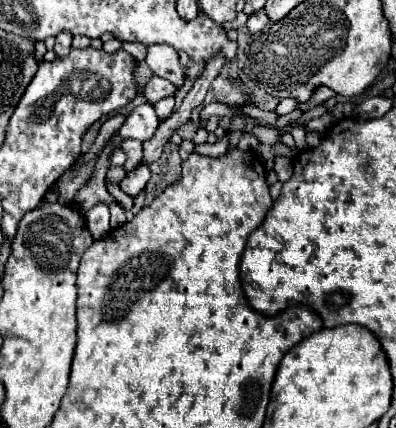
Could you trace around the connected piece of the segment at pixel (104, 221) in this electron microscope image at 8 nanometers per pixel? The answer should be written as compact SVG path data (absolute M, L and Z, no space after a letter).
M106 202L96 204L88 214L86 214L86 226L94 234L94 240L100 240L108 234L108 220L110 220L110 208Z

